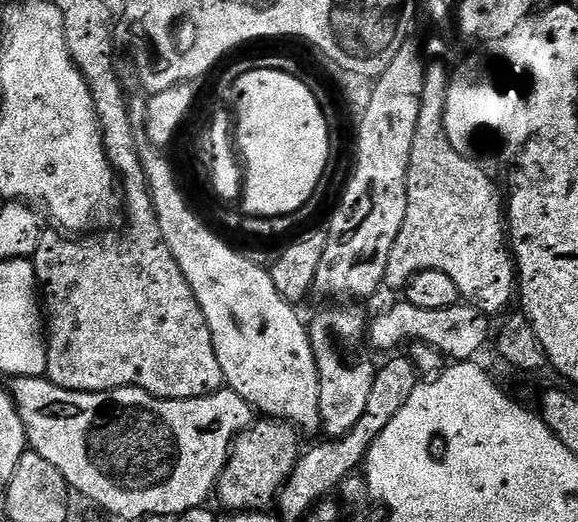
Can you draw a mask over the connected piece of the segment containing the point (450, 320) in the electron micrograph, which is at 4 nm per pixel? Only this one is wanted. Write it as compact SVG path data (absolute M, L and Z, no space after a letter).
M399 301L395 307L387 309L383 315L369 320L368 343L378 351L390 351L409 339L427 343L434 351L447 355L450 361L470 361L474 354L486 343L491 320L480 309L469 305L459 305L448 309L416 309L411 303Z

